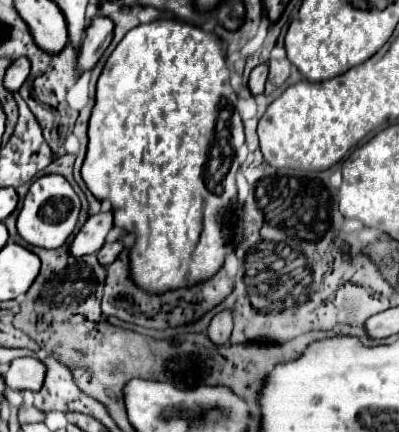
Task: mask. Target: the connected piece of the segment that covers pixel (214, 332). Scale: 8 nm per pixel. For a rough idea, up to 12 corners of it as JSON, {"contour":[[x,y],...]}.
{"contour":[[231,311],[213,317],[207,337],[213,345],[229,345]]}

